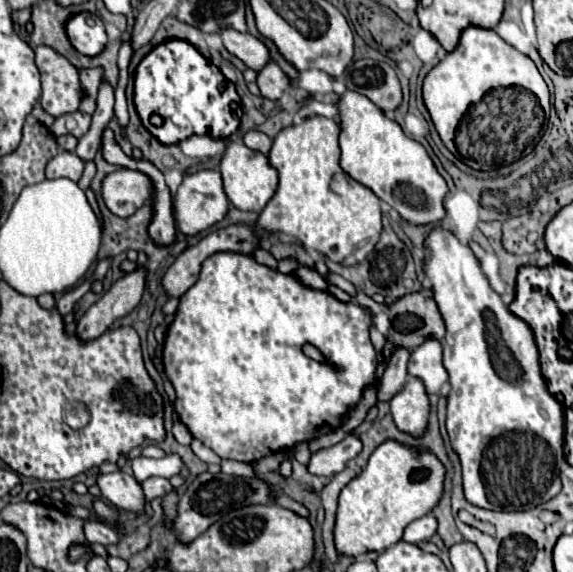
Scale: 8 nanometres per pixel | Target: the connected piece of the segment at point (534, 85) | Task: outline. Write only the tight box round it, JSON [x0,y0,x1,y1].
[424,25,552,157]

